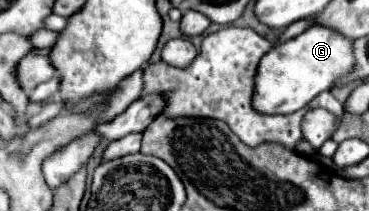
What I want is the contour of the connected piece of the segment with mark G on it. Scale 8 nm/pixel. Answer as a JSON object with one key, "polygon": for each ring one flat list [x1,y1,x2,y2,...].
{"polygon":[[311,26,303,34,271,48,259,62,251,106,259,114,291,114,307,106,319,92,329,90,331,84,353,70,353,42,341,38,329,28]]}

